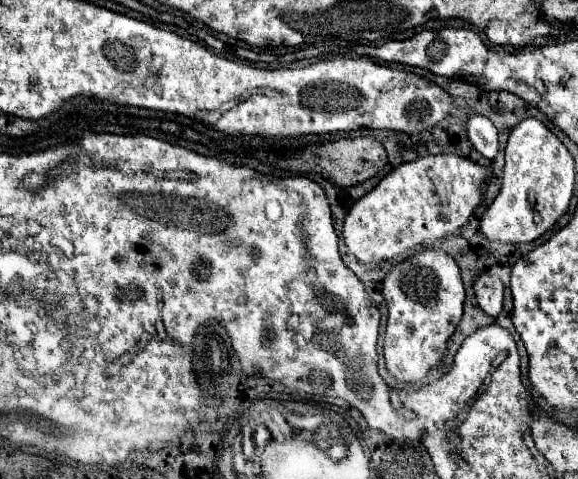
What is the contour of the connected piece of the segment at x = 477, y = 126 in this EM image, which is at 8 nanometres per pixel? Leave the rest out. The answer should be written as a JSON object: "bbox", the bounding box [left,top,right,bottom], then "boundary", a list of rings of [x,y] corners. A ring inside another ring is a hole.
{"bbox":[467,114,497,148],"boundary":[[[481,114],[469,116],[467,132],[469,132],[469,140],[475,144],[475,148],[479,146],[479,138],[497,138],[497,130],[495,130],[493,122]]]}

